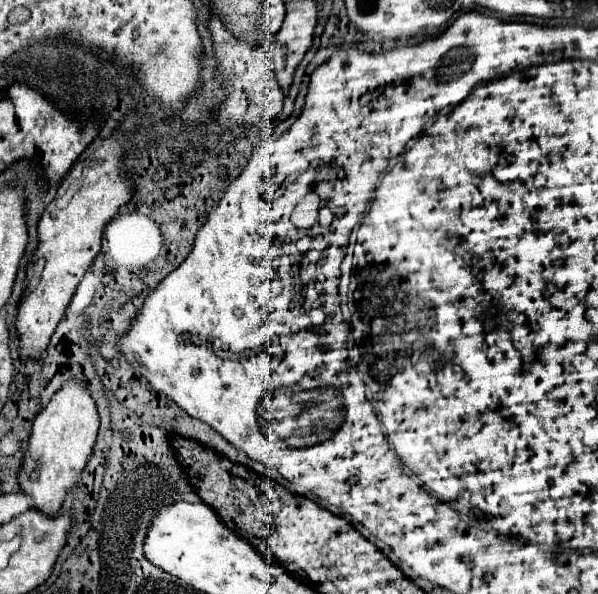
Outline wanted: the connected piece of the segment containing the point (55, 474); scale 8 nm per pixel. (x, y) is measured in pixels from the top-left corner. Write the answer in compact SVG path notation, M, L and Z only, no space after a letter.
M70 378L52 396L48 406L40 410L32 424L28 452L22 462L20 486L26 494L34 498L34 508L42 510L48 516L56 514L62 508L66 490L76 484L78 474L84 470L88 462L98 426L100 426L98 406L88 392L88 384L78 378Z

